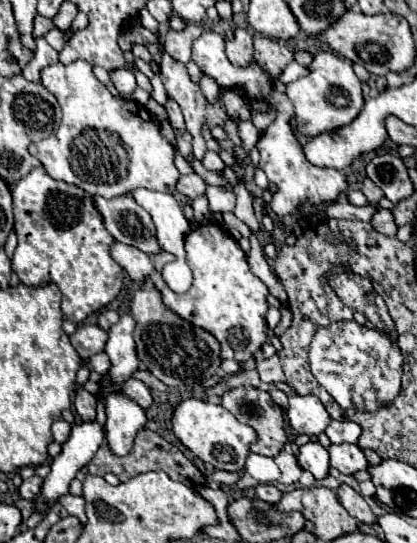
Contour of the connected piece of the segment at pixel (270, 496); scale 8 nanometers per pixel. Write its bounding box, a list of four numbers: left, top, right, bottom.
[256,485,282,503]

